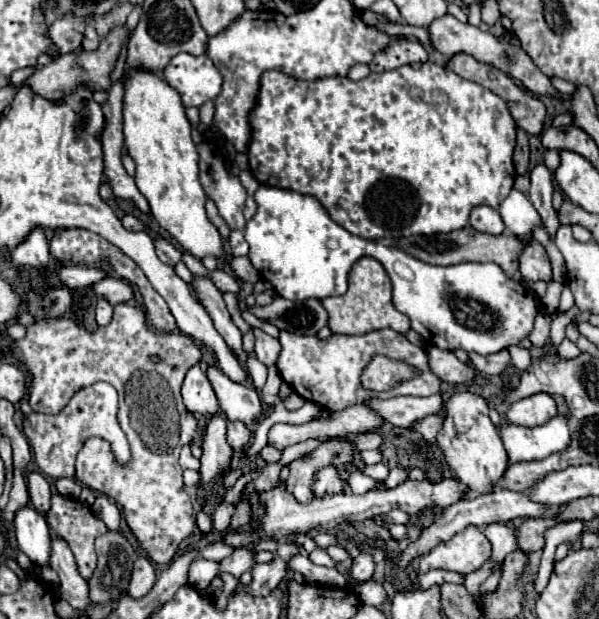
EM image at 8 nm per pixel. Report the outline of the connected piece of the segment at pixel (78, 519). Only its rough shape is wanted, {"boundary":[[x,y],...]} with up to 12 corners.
{"boundary":[[61,494],[45,514],[69,544],[79,574],[89,580],[95,538],[107,526],[91,508]]}

